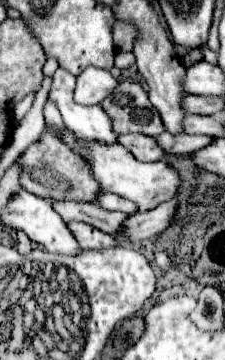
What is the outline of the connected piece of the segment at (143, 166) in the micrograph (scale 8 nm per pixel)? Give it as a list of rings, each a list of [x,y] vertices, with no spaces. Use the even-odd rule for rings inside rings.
[[[52,100],[46,102],[44,106],[44,118],[46,118],[46,124],[54,124],[58,126],[60,130],[60,136],[62,136],[62,142],[66,142],[72,150],[76,150],[78,154],[82,154],[90,166],[92,166],[92,172],[96,176],[96,180],[100,182],[100,186],[104,190],[114,190],[121,195],[130,195],[130,200],[138,204],[138,212],[146,212],[150,208],[156,208],[160,202],[166,202],[170,198],[174,198],[174,194],[178,192],[178,186],[180,186],[180,174],[178,170],[168,164],[168,162],[140,162],[136,160],[126,148],[122,148],[120,144],[118,146],[106,146],[106,144],[94,144],[90,152],[82,150],[76,140],[72,138],[72,134],[64,128],[62,124],[62,118],[60,118],[60,112],[58,108],[52,104]]]

